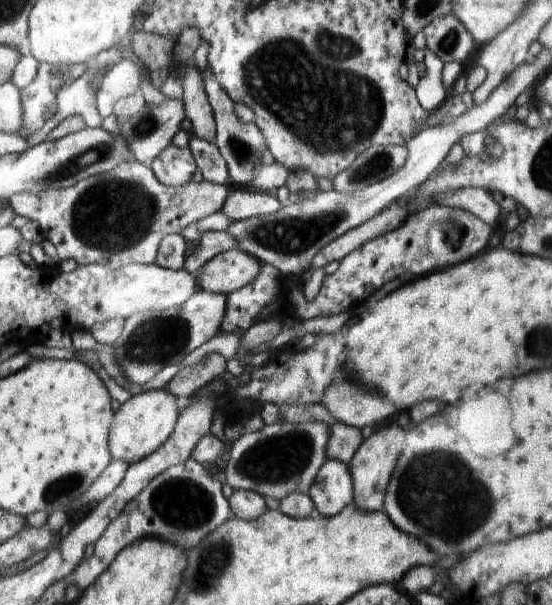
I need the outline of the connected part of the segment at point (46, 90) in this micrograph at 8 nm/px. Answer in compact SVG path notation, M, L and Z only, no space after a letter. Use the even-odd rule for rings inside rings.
M40 62L38 66L33 82L20 89L20 104L24 112L21 130L26 136L36 133L57 114L57 92L74 82L62 74L64 65Z

